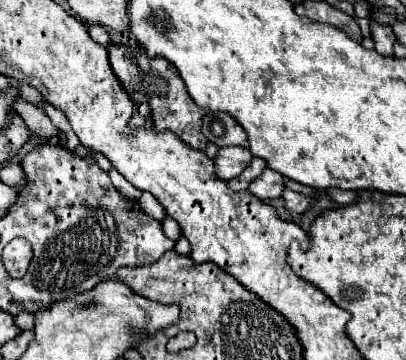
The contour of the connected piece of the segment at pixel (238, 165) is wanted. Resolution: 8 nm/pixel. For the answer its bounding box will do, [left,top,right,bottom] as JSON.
[215,147,253,179]

